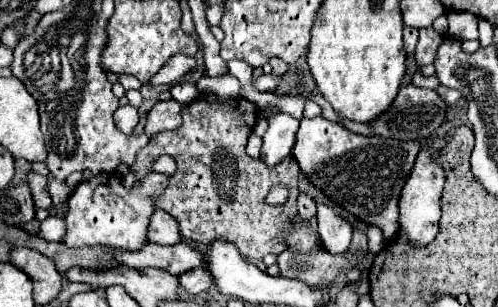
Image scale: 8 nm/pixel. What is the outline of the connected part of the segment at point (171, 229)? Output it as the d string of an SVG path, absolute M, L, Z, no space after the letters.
M155 209L151 215L151 225L147 229L147 239L159 245L175 245L181 241L179 225L173 217L163 213L163 209Z

